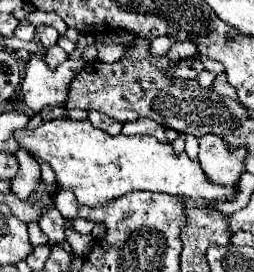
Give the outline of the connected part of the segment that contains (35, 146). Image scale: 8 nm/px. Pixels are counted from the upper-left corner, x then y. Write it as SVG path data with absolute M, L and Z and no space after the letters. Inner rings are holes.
M52 119L38 129L20 129L16 139L20 147L32 151L38 161L50 163L56 173L56 183L74 191L78 203L88 207L108 203L132 191L156 191L206 201L234 201L238 195L238 183L220 185L210 181L202 171L200 161L192 161L186 153L176 153L170 143L160 143L146 135L112 137L106 131L96 129L88 119Z

